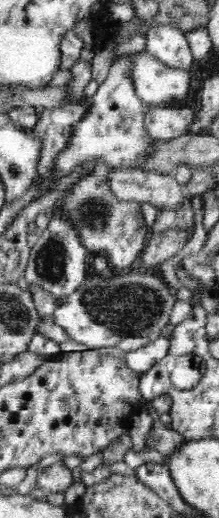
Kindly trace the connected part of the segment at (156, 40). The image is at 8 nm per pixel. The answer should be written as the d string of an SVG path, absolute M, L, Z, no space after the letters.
M153 25L146 31L146 50L166 66L189 70L195 63L189 38L175 26Z

